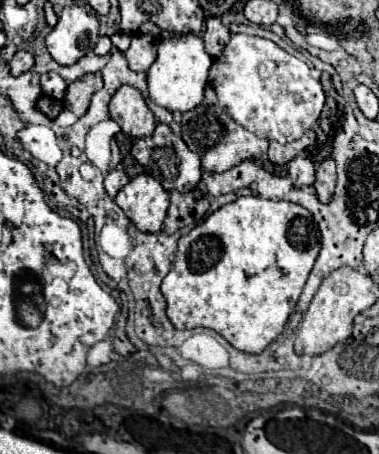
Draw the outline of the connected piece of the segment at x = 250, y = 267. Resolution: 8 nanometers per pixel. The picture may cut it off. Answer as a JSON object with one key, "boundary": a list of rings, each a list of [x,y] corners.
{"boundary":[[[258,195],[238,197],[214,211],[178,241],[174,269],[162,281],[168,303],[168,319],[176,329],[208,327],[218,331],[230,345],[246,353],[262,353],[274,341],[294,311],[302,287],[320,253],[320,231],[312,213],[290,201],[270,201]]]}

